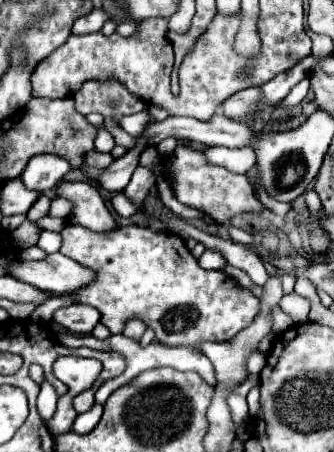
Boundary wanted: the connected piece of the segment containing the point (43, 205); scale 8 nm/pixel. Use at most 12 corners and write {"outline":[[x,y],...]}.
{"outline":[[46,194],[36,200],[26,216],[32,222],[48,216],[50,198]]}

